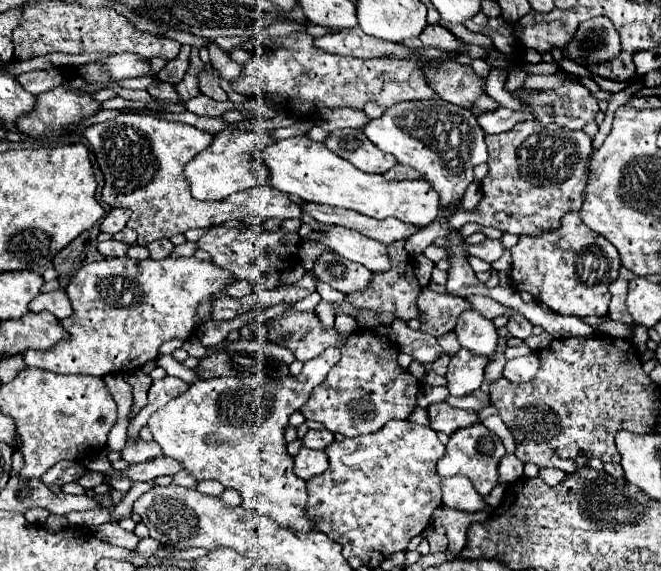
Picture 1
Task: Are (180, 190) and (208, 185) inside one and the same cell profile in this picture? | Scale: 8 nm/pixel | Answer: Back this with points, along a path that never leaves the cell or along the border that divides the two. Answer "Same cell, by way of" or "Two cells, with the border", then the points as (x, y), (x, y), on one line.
Two cells, with the border (210, 146), (200, 151), (185, 166), (184, 173), (186, 179), (190, 182), (192, 197), (205, 202), (221, 201), (226, 200), (233, 194), (248, 189)

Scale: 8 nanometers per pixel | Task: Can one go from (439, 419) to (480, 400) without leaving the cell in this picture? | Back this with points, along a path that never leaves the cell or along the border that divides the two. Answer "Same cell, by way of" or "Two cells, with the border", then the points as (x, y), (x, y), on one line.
Two cells, with the border (447, 402), (452, 407), (478, 412)

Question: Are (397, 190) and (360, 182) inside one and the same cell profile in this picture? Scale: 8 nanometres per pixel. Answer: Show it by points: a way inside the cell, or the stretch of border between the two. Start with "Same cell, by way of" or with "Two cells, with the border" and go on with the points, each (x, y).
Same cell, by way of (379, 189)

